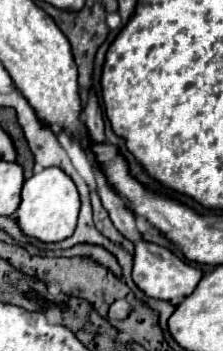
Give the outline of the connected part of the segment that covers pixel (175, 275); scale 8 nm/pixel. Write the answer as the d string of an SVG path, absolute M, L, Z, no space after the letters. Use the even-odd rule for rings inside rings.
M137 235L133 239L135 245L135 259L133 259L133 271L131 271L131 277L135 281L135 285L147 295L147 297L153 297L153 299L163 299L163 301L169 301L171 305L177 305L181 299L185 299L187 295L193 293L195 285L199 283L201 279L201 271L187 265L183 259L179 259L173 251L169 251L167 247L161 247L161 245L155 245L155 243L149 243L149 241L143 241L141 235Z

